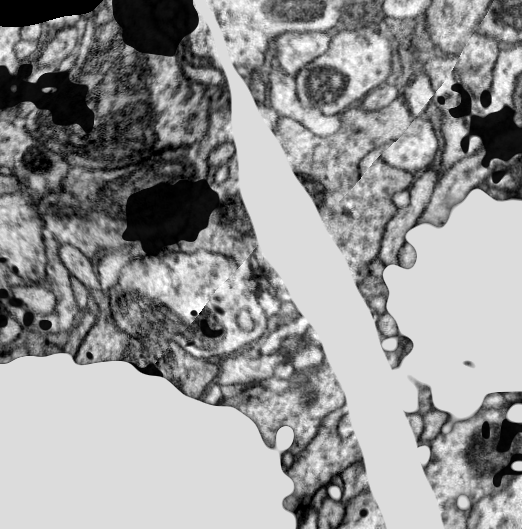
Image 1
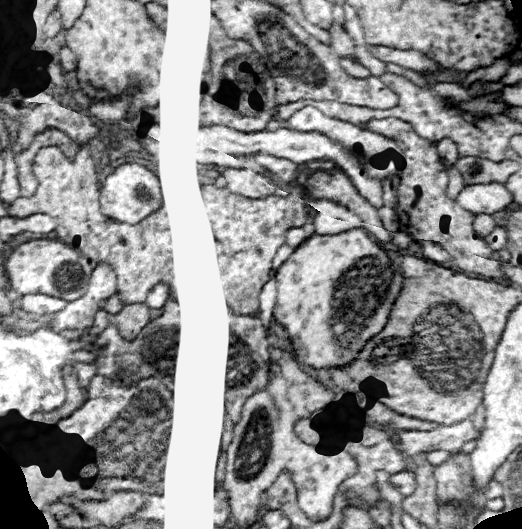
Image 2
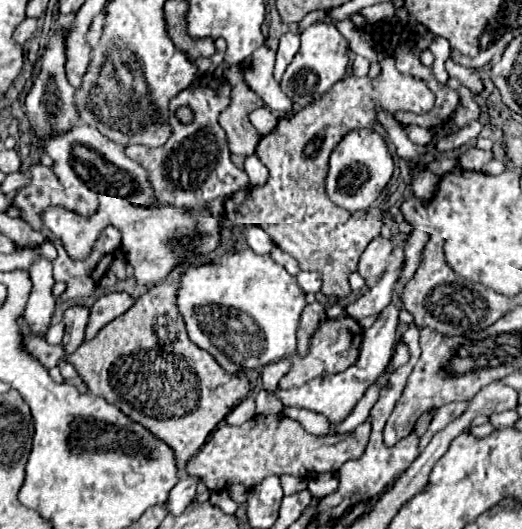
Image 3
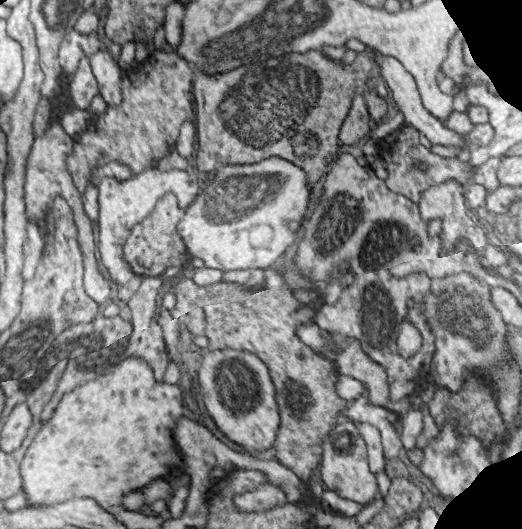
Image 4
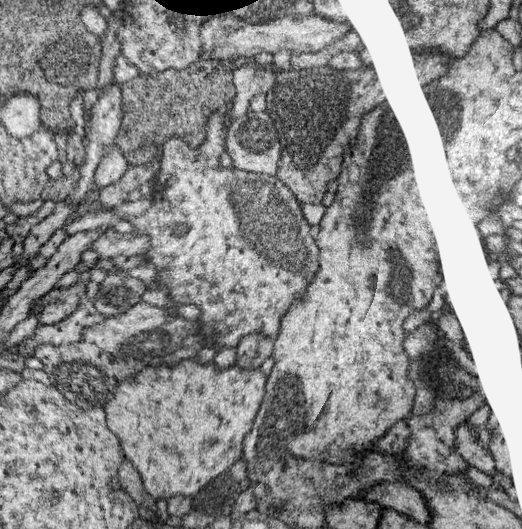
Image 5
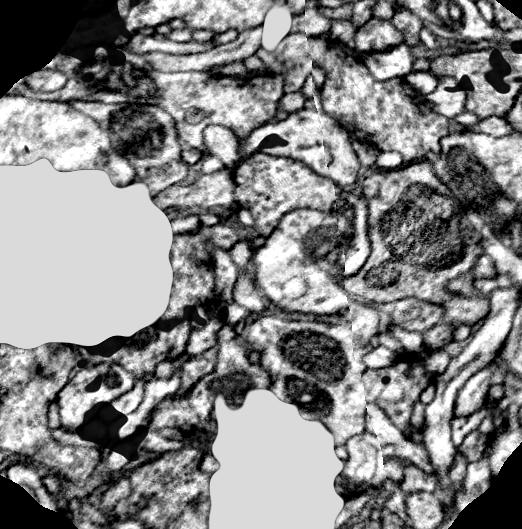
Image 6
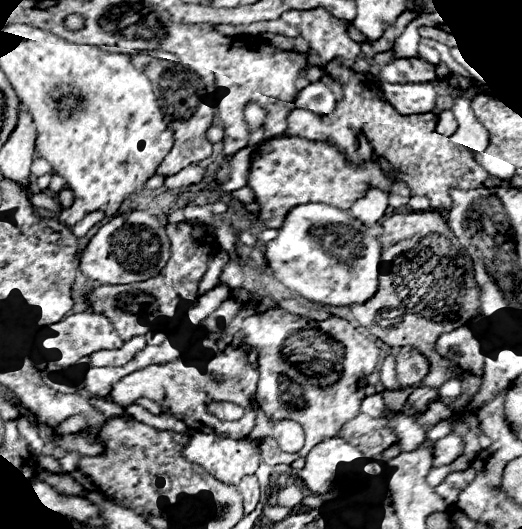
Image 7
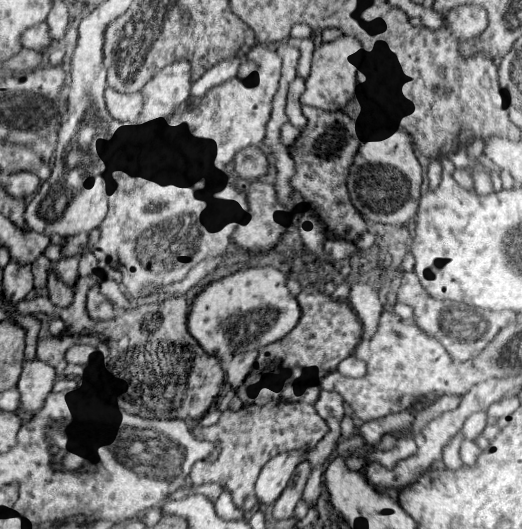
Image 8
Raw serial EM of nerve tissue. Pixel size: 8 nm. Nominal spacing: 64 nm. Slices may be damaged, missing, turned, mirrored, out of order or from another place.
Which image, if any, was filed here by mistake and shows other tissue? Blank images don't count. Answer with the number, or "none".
5

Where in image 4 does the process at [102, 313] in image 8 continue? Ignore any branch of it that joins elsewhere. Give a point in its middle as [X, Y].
[355, 126]

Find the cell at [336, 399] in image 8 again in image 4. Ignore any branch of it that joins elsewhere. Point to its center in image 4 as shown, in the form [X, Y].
[121, 204]

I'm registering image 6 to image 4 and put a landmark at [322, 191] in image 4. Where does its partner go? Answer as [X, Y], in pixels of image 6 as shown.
[340, 334]

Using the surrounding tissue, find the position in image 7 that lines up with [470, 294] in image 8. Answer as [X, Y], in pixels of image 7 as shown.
[150, 107]

